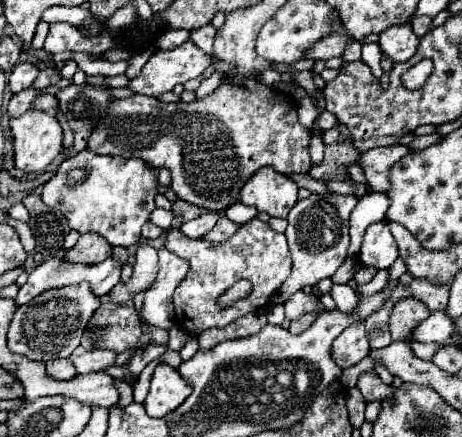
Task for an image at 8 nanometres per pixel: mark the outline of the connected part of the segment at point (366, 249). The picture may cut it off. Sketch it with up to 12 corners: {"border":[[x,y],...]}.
{"border":[[386,220],[368,226],[358,258],[388,270],[398,258]]}

